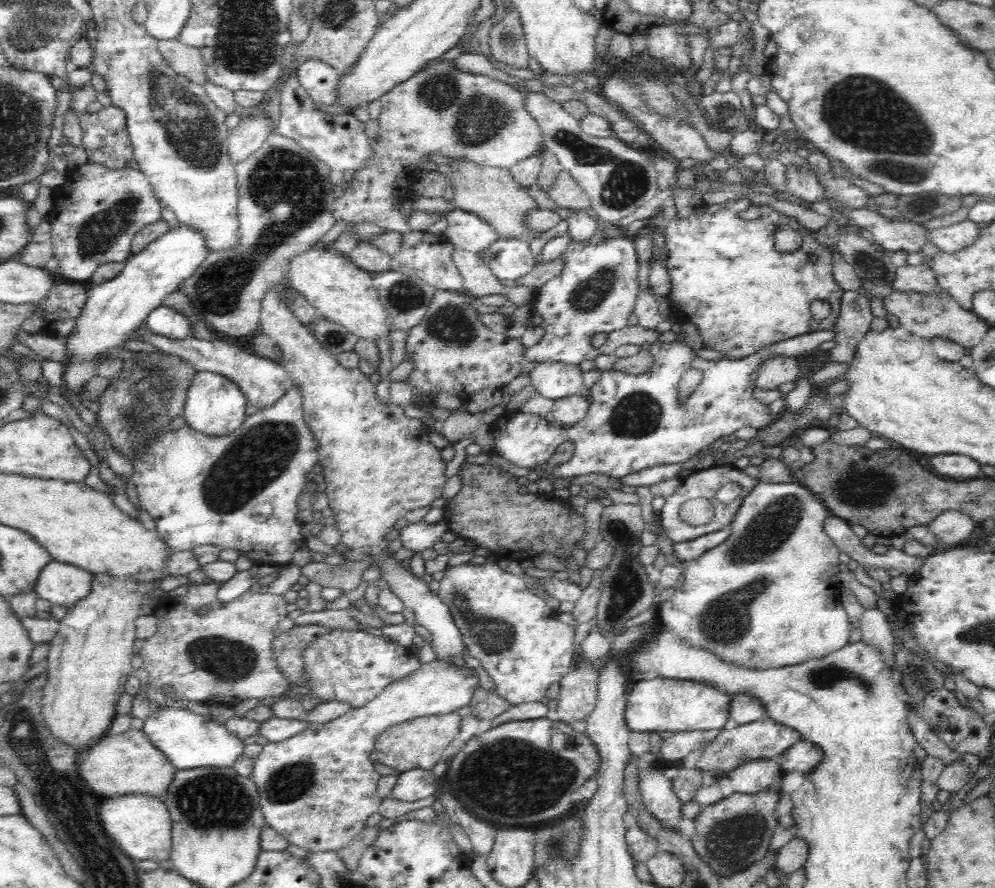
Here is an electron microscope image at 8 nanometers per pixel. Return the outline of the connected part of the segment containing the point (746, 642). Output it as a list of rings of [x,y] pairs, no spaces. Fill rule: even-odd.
[[[758,482],[752,492],[749,492],[742,501],[736,518],[731,524],[732,532],[728,540],[705,552],[700,558],[687,562],[685,577],[682,584],[677,586],[677,592],[668,600],[658,603],[658,621],[668,631],[678,635],[690,647],[700,647],[712,652],[718,659],[728,664],[748,668],[752,671],[794,666],[809,660],[822,659],[824,656],[840,650],[845,644],[848,644],[852,626],[847,617],[846,609],[839,599],[841,589],[838,580],[836,580],[838,565],[841,563],[838,556],[841,552],[824,529],[830,516],[832,515],[819,497],[798,482],[776,484]]]

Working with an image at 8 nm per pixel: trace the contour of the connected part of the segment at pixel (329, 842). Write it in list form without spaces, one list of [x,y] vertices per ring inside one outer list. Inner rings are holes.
[[[436,660],[422,663],[418,671],[413,672],[410,676],[404,677],[403,679],[391,682],[374,700],[368,702],[368,704],[360,708],[351,708],[348,712],[344,712],[342,716],[338,716],[335,720],[330,720],[325,724],[307,726],[303,732],[289,737],[288,739],[266,744],[262,754],[255,760],[252,780],[257,787],[259,804],[267,824],[280,836],[284,837],[288,841],[288,844],[294,844],[297,849],[303,848],[305,851],[336,851],[339,848],[344,848],[344,845],[348,844],[355,836],[358,836],[360,831],[367,826],[366,820],[368,820],[372,814],[378,813],[378,808],[383,802],[377,794],[377,785],[381,775],[376,771],[376,764],[374,764],[374,750],[378,736],[384,734],[384,732],[388,732],[388,730],[394,728],[394,726],[398,726],[398,724],[418,719],[421,716],[434,716],[448,712],[457,712],[462,706],[466,706],[468,702],[470,702],[470,698],[472,698],[476,686],[479,686],[478,677],[476,678],[474,674],[470,674],[464,667],[458,667],[452,662]]]

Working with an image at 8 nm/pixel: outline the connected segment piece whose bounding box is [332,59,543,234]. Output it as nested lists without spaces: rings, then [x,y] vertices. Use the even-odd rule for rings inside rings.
[[[440,59],[429,63],[420,72],[394,87],[379,98],[381,112],[377,118],[379,130],[377,136],[369,139],[372,156],[360,164],[352,175],[352,179],[344,182],[344,194],[335,197],[332,204],[332,224],[343,223],[346,228],[358,224],[373,223],[387,231],[406,234],[410,231],[407,219],[398,208],[398,182],[404,170],[421,168],[432,156],[439,154],[447,157],[466,157],[473,163],[482,166],[512,168],[516,162],[536,154],[543,149],[542,137],[538,123],[522,106],[520,91],[505,82],[490,78],[485,74],[472,74],[460,70],[452,59]]]

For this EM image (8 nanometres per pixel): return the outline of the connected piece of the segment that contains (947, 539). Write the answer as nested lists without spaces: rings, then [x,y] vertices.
[[[944,510],[938,516],[934,516],[928,524],[941,546],[952,549],[954,544],[967,544],[968,538],[976,533],[979,525],[972,521],[972,517],[959,510]]]

